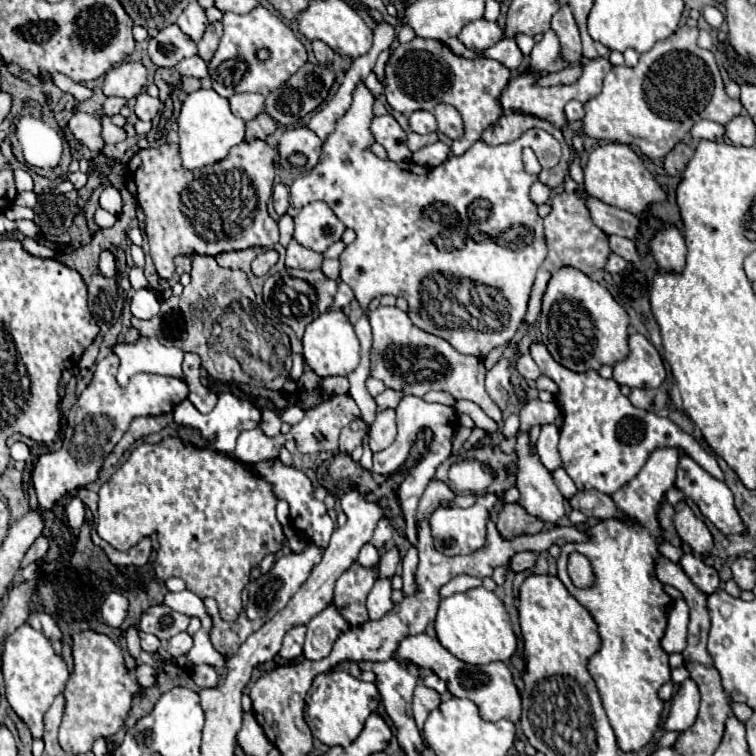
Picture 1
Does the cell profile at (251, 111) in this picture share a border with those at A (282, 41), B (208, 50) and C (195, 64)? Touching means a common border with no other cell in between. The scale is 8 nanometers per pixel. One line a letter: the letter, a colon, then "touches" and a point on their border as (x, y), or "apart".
A: touches (247, 92)
B: apart
C: apart

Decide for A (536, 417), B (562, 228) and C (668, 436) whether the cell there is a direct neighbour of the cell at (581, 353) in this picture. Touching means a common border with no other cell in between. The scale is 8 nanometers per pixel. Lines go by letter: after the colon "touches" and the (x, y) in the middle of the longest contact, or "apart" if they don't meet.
A: apart
B: touches (550, 278)
C: touches (562, 364)

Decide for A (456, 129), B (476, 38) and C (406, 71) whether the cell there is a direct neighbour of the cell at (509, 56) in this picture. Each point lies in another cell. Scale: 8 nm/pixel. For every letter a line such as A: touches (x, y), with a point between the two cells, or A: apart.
A: apart
B: touches (490, 46)
C: touches (497, 61)

